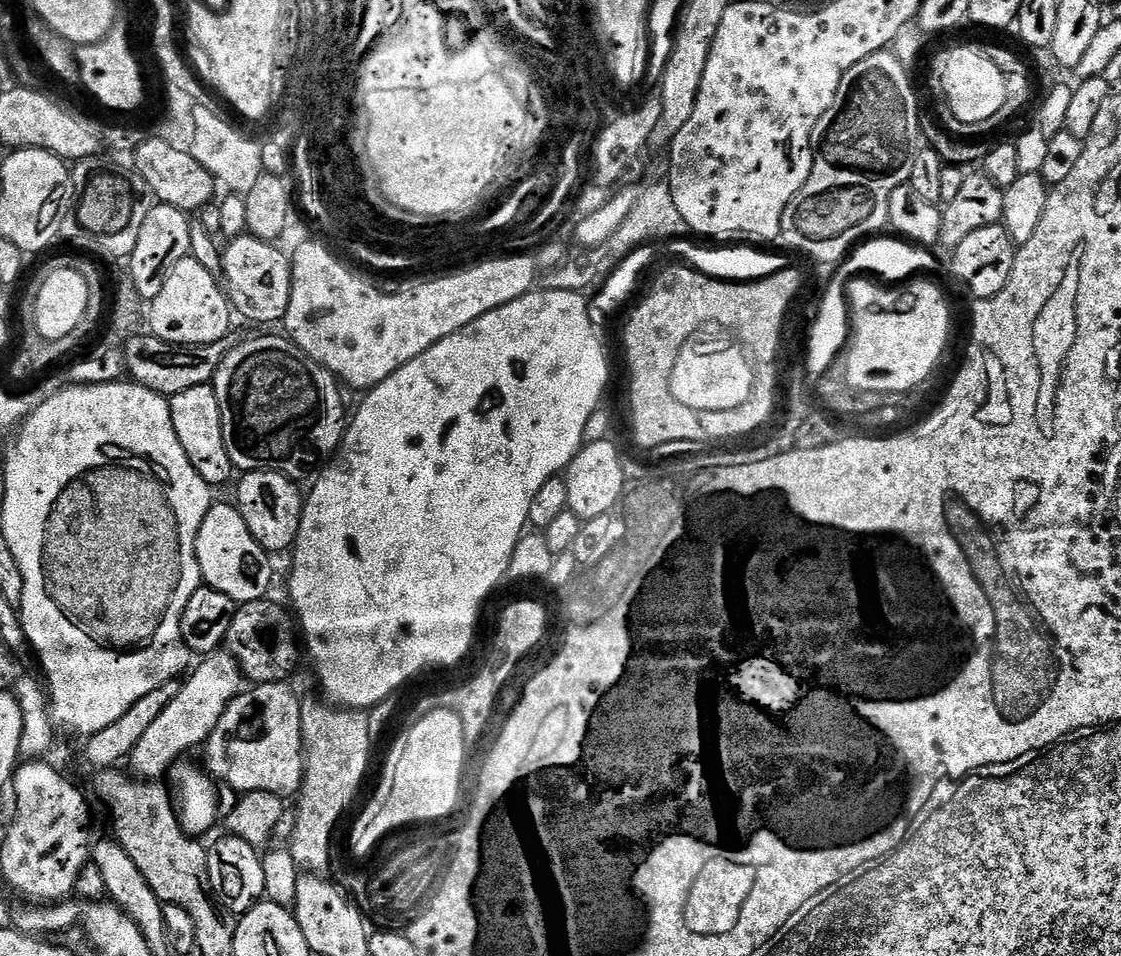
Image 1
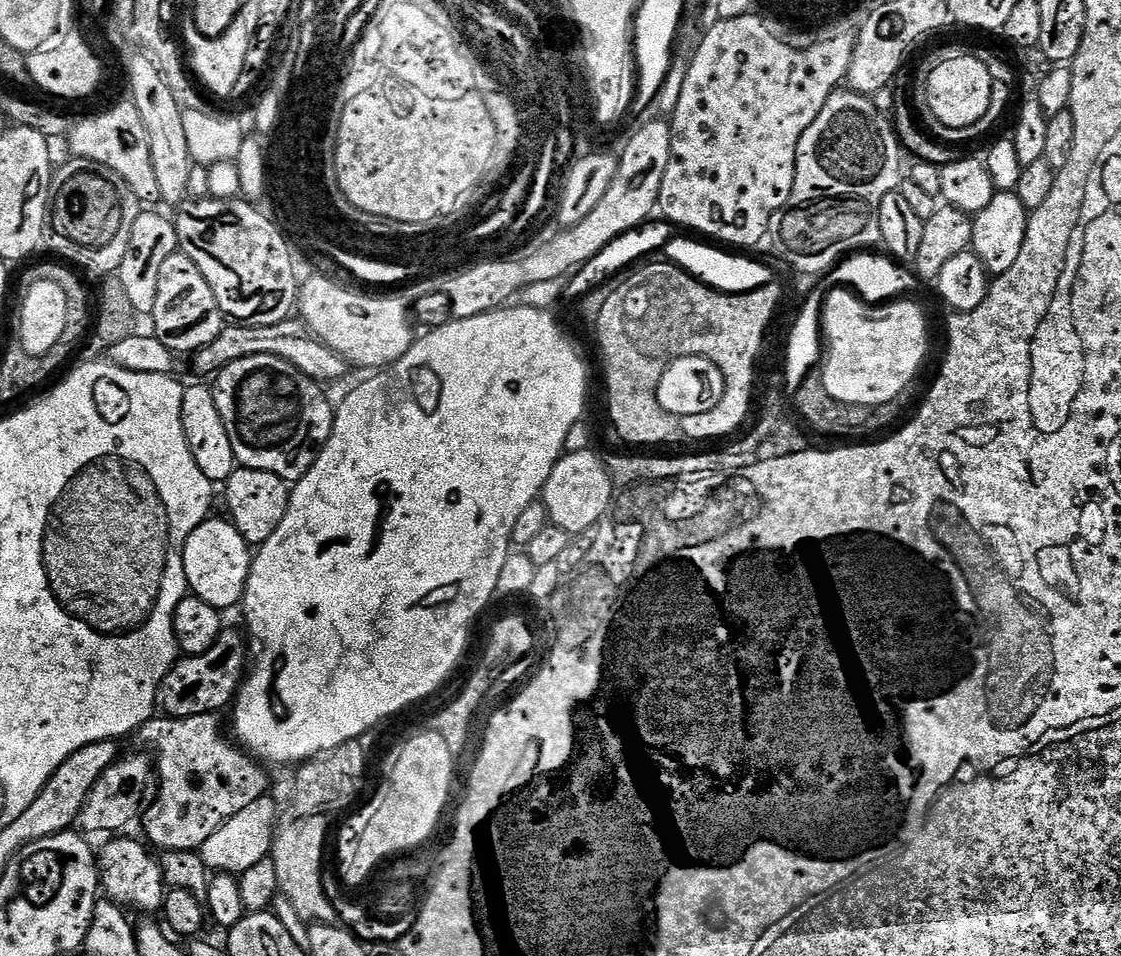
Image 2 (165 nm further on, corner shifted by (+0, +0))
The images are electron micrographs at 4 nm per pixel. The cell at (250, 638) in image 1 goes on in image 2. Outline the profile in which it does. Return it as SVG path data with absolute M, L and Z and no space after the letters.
M221 631L220 637L216 639L214 646L210 646L210 650L197 656L177 659L161 682L155 707L165 717L174 720L194 718L198 714L223 713L223 708L227 709L235 701L236 693L246 679L246 669L250 664L245 637L241 633L240 636L236 632Z

